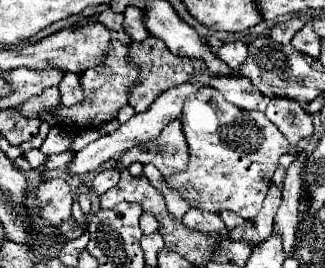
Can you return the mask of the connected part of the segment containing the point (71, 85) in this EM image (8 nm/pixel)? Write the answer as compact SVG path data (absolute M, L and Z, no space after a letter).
M66 73L64 79L58 83L58 91L60 91L62 103L64 103L66 107L72 107L72 105L80 103L82 93L80 93L80 81L78 81L78 75Z

